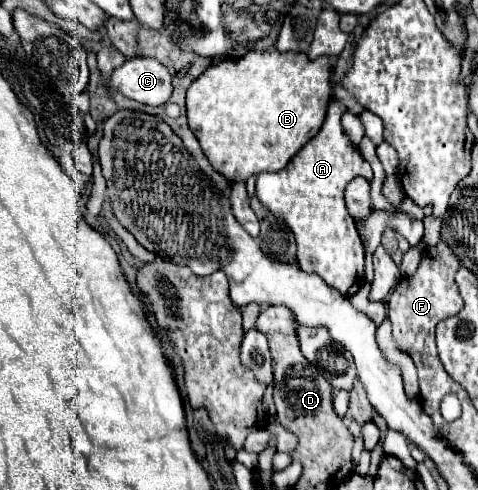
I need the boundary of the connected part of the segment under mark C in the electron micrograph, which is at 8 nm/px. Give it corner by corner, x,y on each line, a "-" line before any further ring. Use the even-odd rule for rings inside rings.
149,57
127,59
111,75
111,89
143,105
163,105
173,93
167,67

